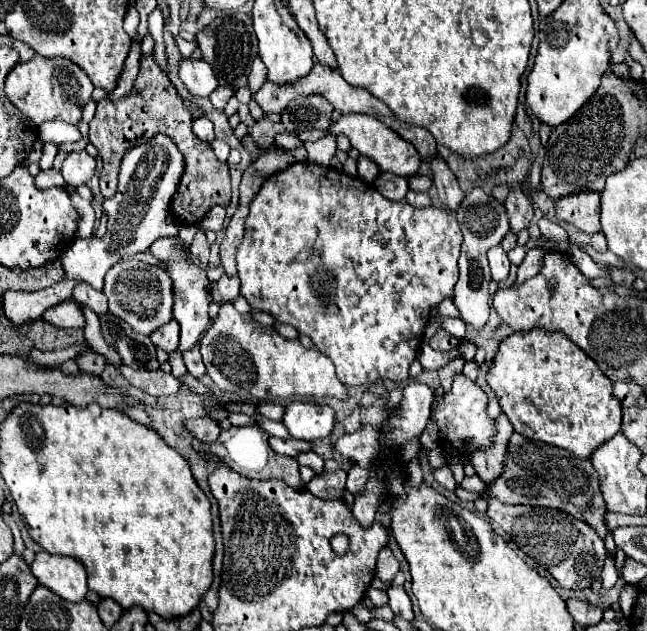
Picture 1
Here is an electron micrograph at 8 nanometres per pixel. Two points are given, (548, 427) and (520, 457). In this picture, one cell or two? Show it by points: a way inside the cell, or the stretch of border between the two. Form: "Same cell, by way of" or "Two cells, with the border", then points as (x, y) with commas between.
Two cells, with the border (514, 432), (535, 441), (542, 441), (543, 443), (566, 449), (575, 457), (590, 458)

